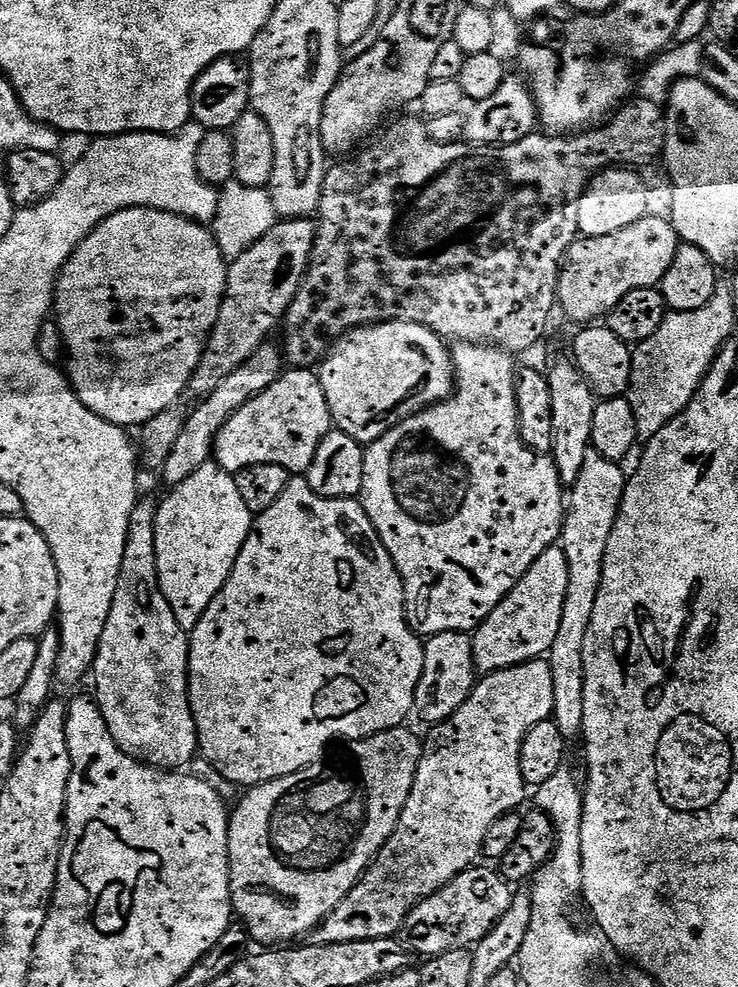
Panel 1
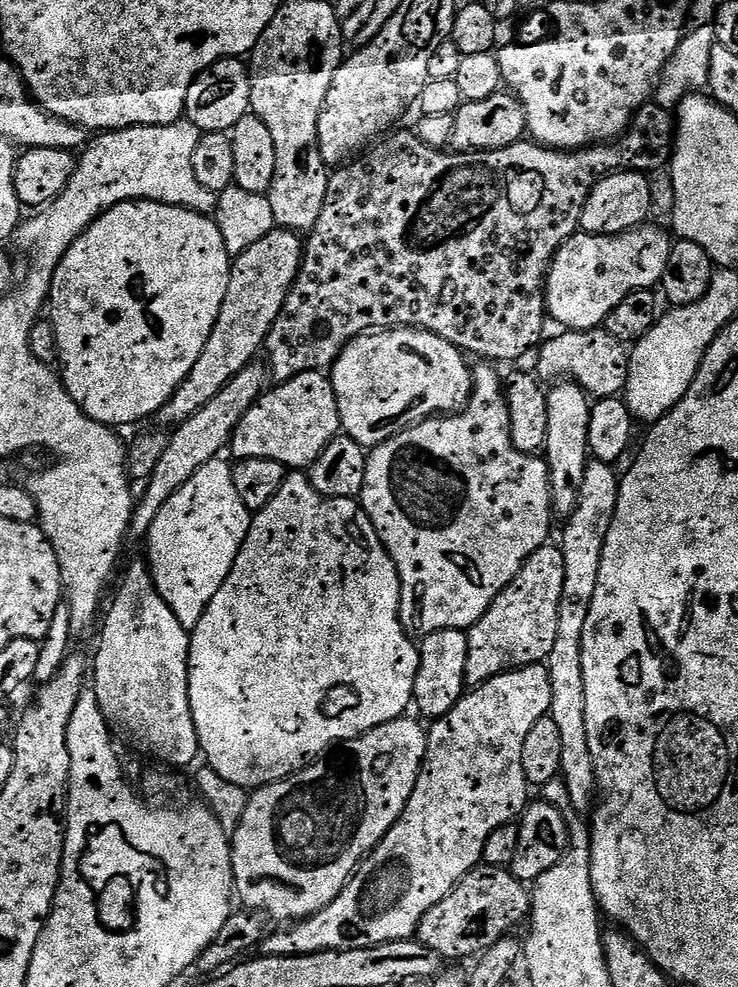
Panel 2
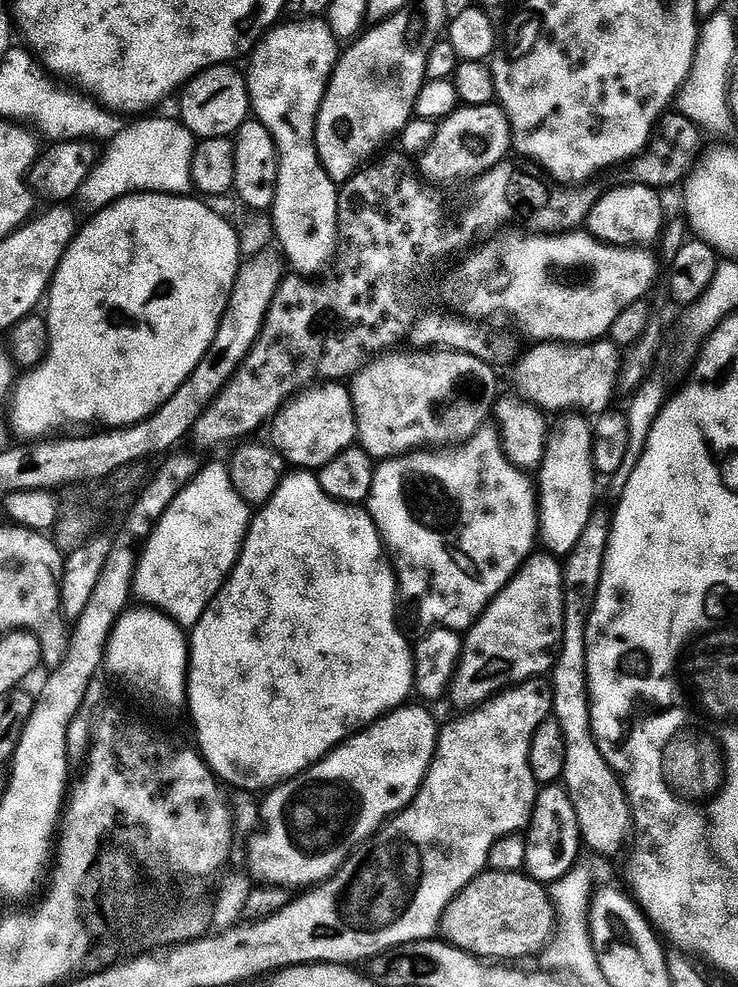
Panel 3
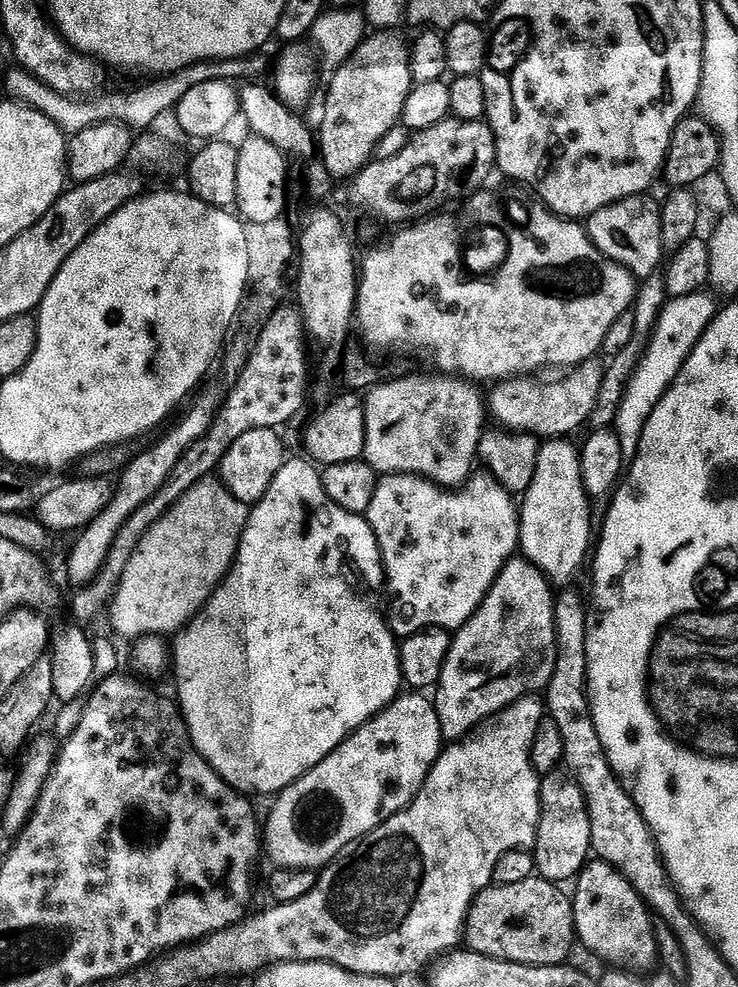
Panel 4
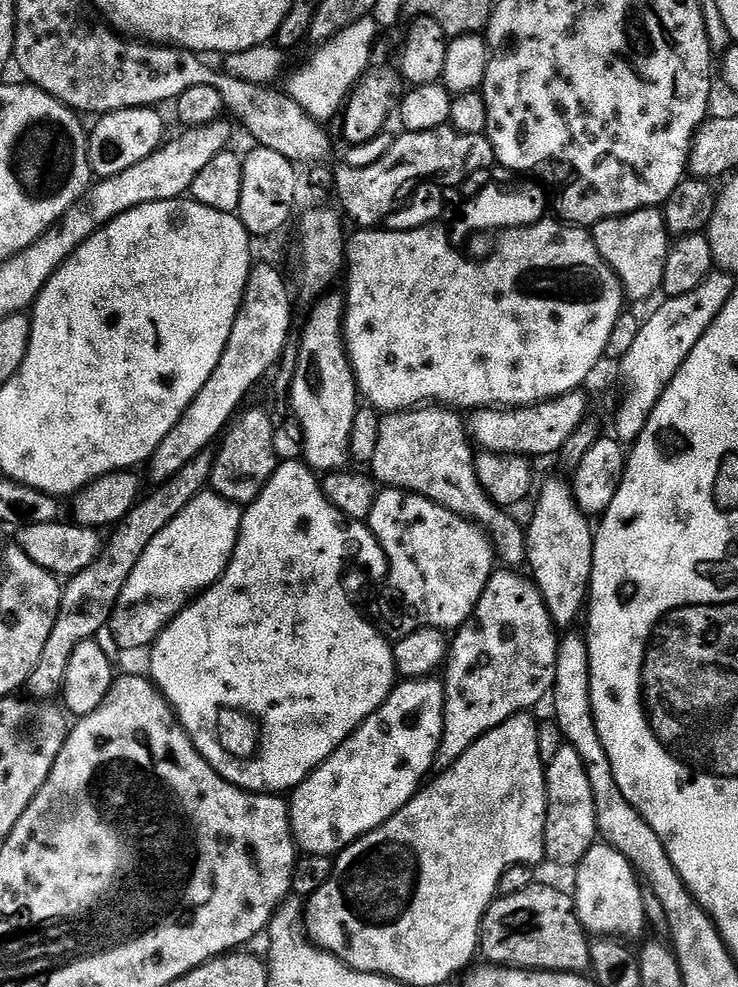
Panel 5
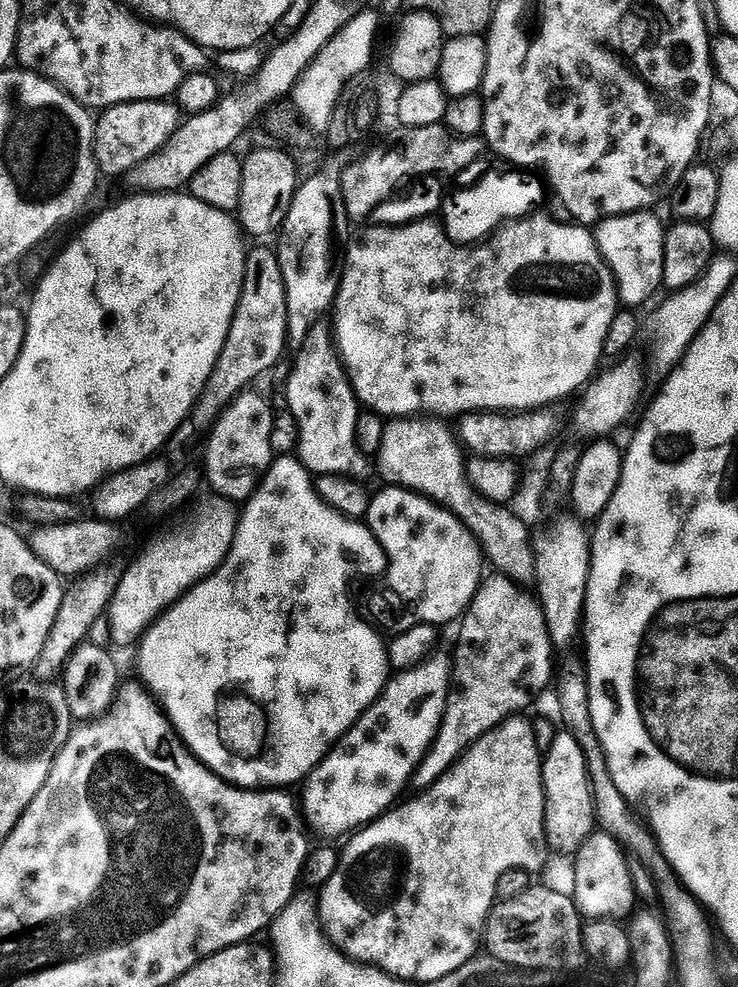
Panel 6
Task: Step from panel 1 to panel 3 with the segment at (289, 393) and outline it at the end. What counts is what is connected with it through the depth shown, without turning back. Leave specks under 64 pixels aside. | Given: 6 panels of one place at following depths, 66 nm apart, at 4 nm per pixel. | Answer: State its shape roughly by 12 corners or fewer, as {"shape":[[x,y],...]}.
{"shape":[[340,382],[301,391],[276,414],[276,451],[318,470],[358,440]]}

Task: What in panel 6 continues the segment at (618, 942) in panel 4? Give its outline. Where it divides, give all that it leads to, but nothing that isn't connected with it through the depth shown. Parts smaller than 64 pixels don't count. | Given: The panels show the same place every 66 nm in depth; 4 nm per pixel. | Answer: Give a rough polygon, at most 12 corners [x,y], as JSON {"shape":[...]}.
{"shape":[[596,830],[574,853],[571,895],[588,918],[638,904],[625,849]]}

